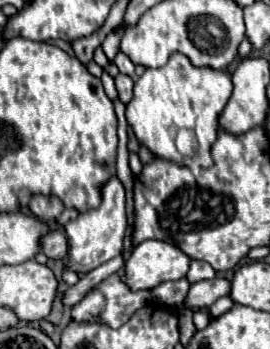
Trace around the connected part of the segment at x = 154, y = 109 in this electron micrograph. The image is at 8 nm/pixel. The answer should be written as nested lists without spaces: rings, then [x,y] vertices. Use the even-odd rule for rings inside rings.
[[[173,53],[163,67],[145,69],[135,81],[133,99],[127,105],[127,121],[133,127],[139,143],[147,145],[155,157],[179,165],[197,163],[199,167],[211,165],[211,145],[219,133],[219,113],[231,97],[231,75],[225,69],[207,69],[191,65],[185,53]],[[179,129],[191,129],[197,135],[199,151],[195,159],[183,157],[175,147]]]

